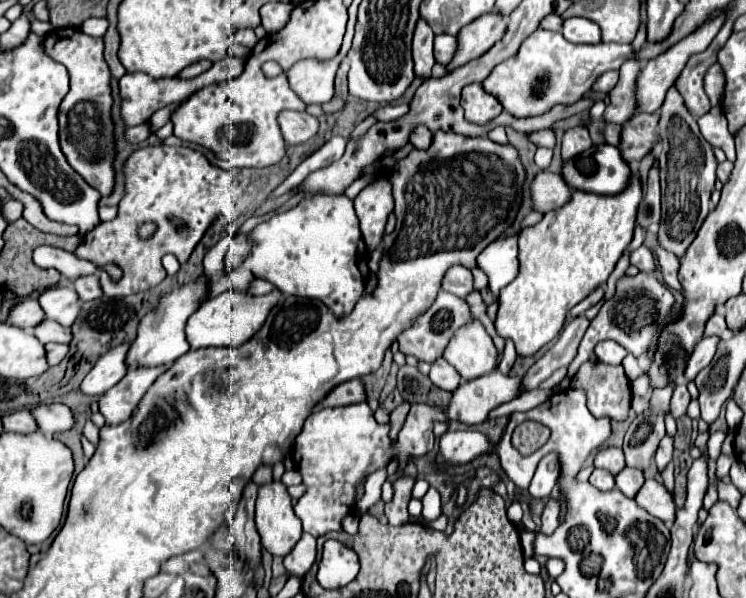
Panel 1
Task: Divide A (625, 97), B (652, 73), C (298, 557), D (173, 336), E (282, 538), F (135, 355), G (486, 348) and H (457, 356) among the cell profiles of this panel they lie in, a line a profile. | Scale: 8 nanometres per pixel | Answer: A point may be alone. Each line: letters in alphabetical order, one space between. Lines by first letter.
A
B
C
D F
E
G H

